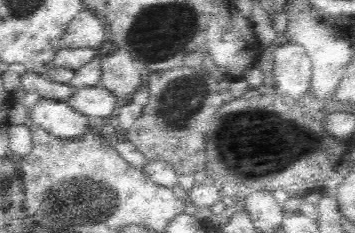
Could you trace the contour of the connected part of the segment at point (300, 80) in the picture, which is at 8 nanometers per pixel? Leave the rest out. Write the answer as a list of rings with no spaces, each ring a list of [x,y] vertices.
[[[287,42],[279,45],[271,55],[273,80],[283,94],[299,100],[310,88],[312,62],[306,50],[298,44]]]

